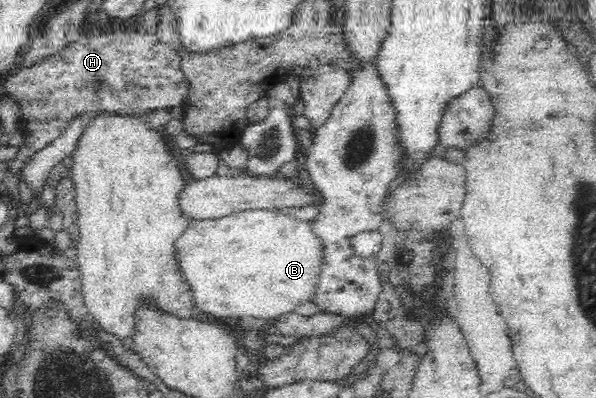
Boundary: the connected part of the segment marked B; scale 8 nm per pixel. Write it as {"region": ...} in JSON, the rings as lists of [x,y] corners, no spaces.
{"region":[[[265,209],[241,211],[215,219],[193,220],[191,227],[179,239],[179,257],[177,259],[179,259],[183,274],[187,276],[187,282],[191,284],[195,312],[211,313],[211,315],[220,318],[251,316],[257,319],[274,319],[280,315],[294,312],[297,307],[301,307],[305,303],[313,302],[315,293],[317,293],[317,285],[319,285],[319,273],[321,272],[321,265],[323,265],[323,257],[325,257],[325,242],[315,234],[315,230],[311,228],[311,225],[311,221],[299,221],[295,217],[289,217],[287,212],[282,211],[279,213]]]}

